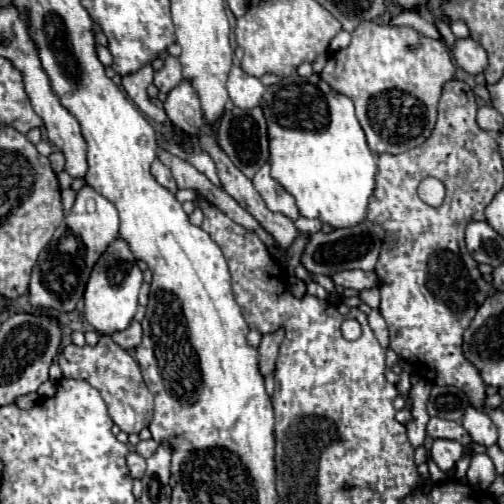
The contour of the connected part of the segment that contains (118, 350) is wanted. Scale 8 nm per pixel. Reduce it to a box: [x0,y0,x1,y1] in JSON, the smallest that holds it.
[59,336,153,434]

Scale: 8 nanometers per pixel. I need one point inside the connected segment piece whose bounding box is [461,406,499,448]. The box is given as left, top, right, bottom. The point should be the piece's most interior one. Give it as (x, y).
(478, 424)

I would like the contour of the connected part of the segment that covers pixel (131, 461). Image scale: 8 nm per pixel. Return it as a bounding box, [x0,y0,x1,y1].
[127,452,145,478]

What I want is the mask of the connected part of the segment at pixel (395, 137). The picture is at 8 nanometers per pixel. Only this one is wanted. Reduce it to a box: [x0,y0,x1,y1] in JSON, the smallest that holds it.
[321,22,455,154]

